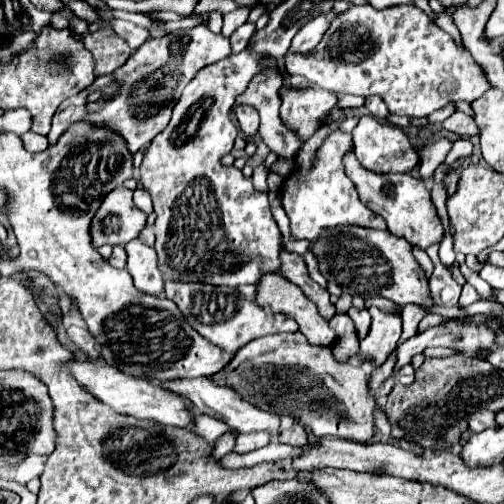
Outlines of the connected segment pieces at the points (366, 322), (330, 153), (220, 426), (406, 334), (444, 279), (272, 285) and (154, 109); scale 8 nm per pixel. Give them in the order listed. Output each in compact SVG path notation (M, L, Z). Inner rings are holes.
M351 306L347 314L353 318L353 322L355 322L355 326L357 326L357 334L359 334L359 338L363 340L363 338L367 336L367 332L369 332L369 326L371 326L371 316L369 316L367 308L357 310L357 308Z
M335 130L325 138L325 142L319 146L315 154L315 162L309 174L301 178L287 178L281 186L283 190L283 210L289 216L293 238L305 238L309 242L317 242L327 228L337 226L363 226L363 228L375 228L385 230L385 220L377 214L371 214L371 210L359 200L359 194L355 192L355 184L345 174L343 156L353 150L351 134Z
M199 414L197 416L197 426L191 428L195 434L201 434L203 438L209 438L209 442L215 442L217 438L221 438L227 432L235 432L231 426L225 426L225 422L215 420L207 414Z
M407 304L407 306L403 306L403 310L401 310L401 316L403 316L403 334L401 334L401 338L399 338L399 344L405 342L407 338L415 336L417 324L421 322L421 318L423 318L425 314L427 314L425 308L421 308L421 306L417 306L417 304Z
M433 244L427 250L427 254L433 258L435 262L435 270L429 278L429 288L431 288L431 298L435 302L435 306L455 306L459 296L461 296L461 284L457 284L451 276L451 272L441 264L439 256L433 254L439 250L440 244Z
M265 274L265 278L261 278L261 282L257 284L257 290L259 290L257 304L273 314L285 314L285 316L293 318L311 344L325 346L325 348L333 348L337 344L337 332L329 326L329 320L321 318L317 304L313 304L293 282L289 282L287 278L281 278L277 274Z
M205 24L191 30L177 30L165 38L149 38L141 50L133 52L121 70L99 76L87 90L65 100L57 114L53 116L53 126L49 132L49 146L57 144L59 136L69 130L75 122L91 122L93 126L105 126L119 134L131 154L147 148L151 140L169 124L171 110L181 98L183 88L195 78L195 74L213 62L231 56L231 42L227 36L213 34Z

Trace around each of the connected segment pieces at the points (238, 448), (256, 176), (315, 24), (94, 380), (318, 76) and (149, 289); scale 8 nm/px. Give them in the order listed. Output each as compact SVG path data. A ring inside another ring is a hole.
M255 432L255 434L237 434L235 438L235 448L233 452L237 454L247 454L251 450L263 448L271 440L269 432Z
M264 163L254 169L252 175L252 182L255 189L261 189L263 192L268 193L267 176L269 171L265 168Z
M331 12L331 14L321 14L321 16L317 16L317 18L313 18L311 22L307 22L307 24L295 34L295 38L293 38L293 42L291 42L291 50L293 50L293 52L309 52L309 50L313 50L313 48L321 42L321 38L325 36L325 32L329 30L333 18L335 18L335 12Z
M77 360L77 366L73 366L73 374L77 374L77 380L87 390L93 390L93 394L97 394L97 398L101 398L101 402L105 402L107 406L111 406L119 414L129 414L129 416L137 416L137 418L153 418L155 422L177 426L177 428L191 428L193 426L195 412L191 410L191 406L181 396L177 396L177 394L173 394L173 392L169 392L169 390L165 390L149 380L133 378L129 374L113 370L111 366L93 364L93 362L79 362L79 360Z
M401 4L385 10L375 10L373 6L353 6L341 14L337 20L337 36L331 34L331 44L325 40L317 50L309 54L285 54L285 72L305 76L309 84L335 94L355 94L371 96L377 94L385 100L391 114L427 118L431 112L439 110L449 102L473 102L483 96L491 84L483 68L473 60L473 56L455 44L455 40L439 30L429 16L413 4Z
M137 238L125 244L125 252L127 252L127 270L133 276L135 286L145 294L159 296L163 292L163 274L157 266L155 248L147 246Z

